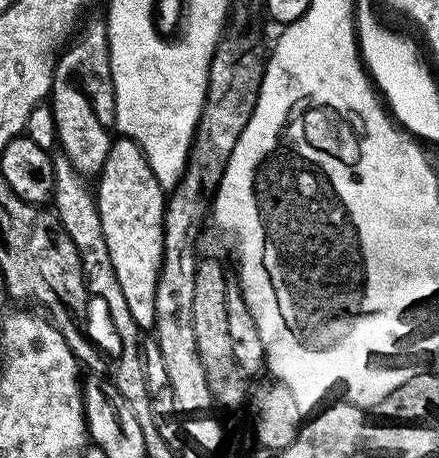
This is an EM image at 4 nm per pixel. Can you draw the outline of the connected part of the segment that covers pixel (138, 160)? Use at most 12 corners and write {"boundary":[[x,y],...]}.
{"boundary":[[113,139],[95,193],[136,325],[155,322],[165,189]]}

